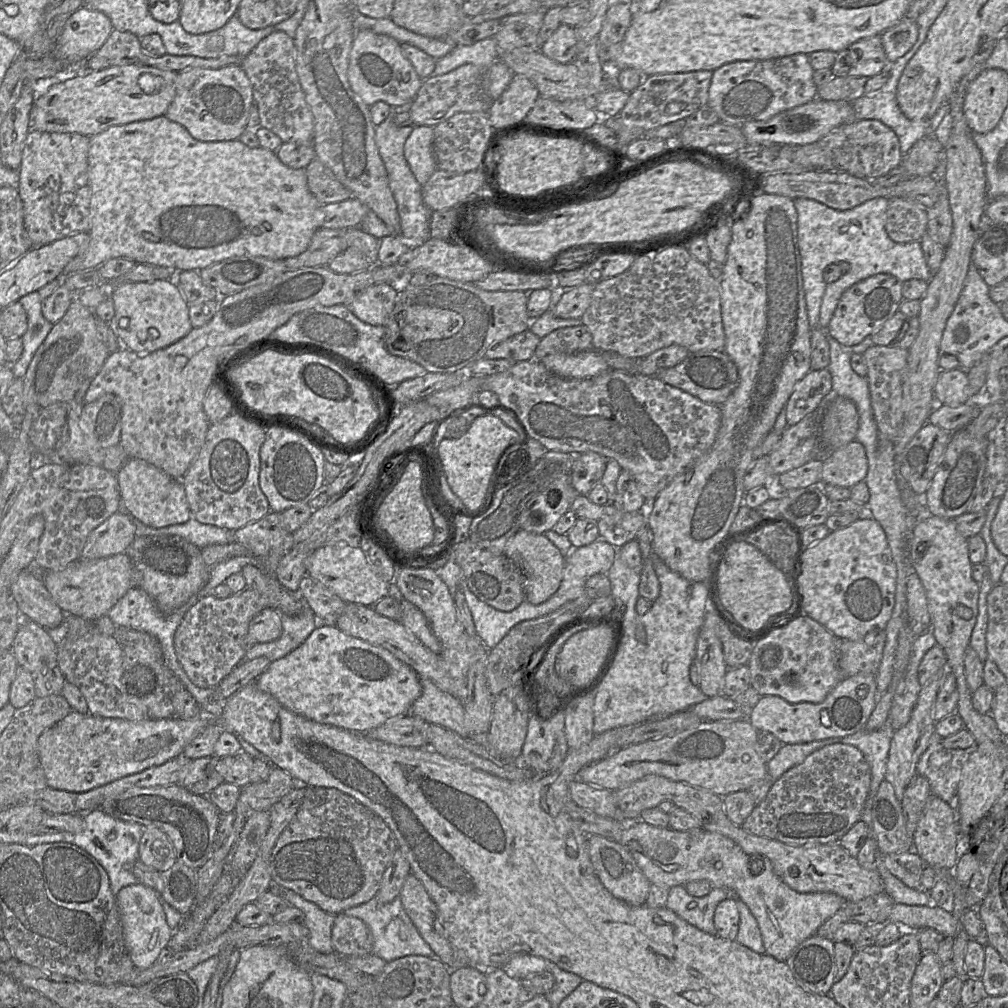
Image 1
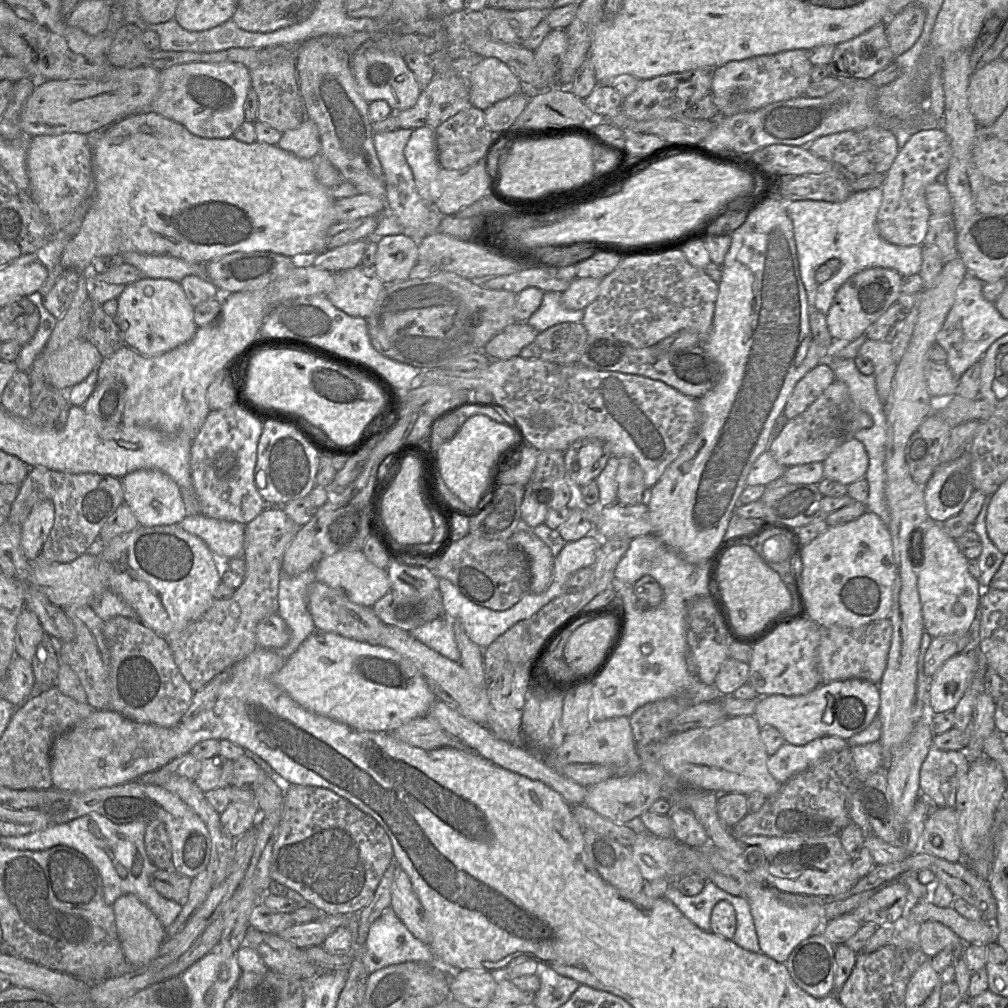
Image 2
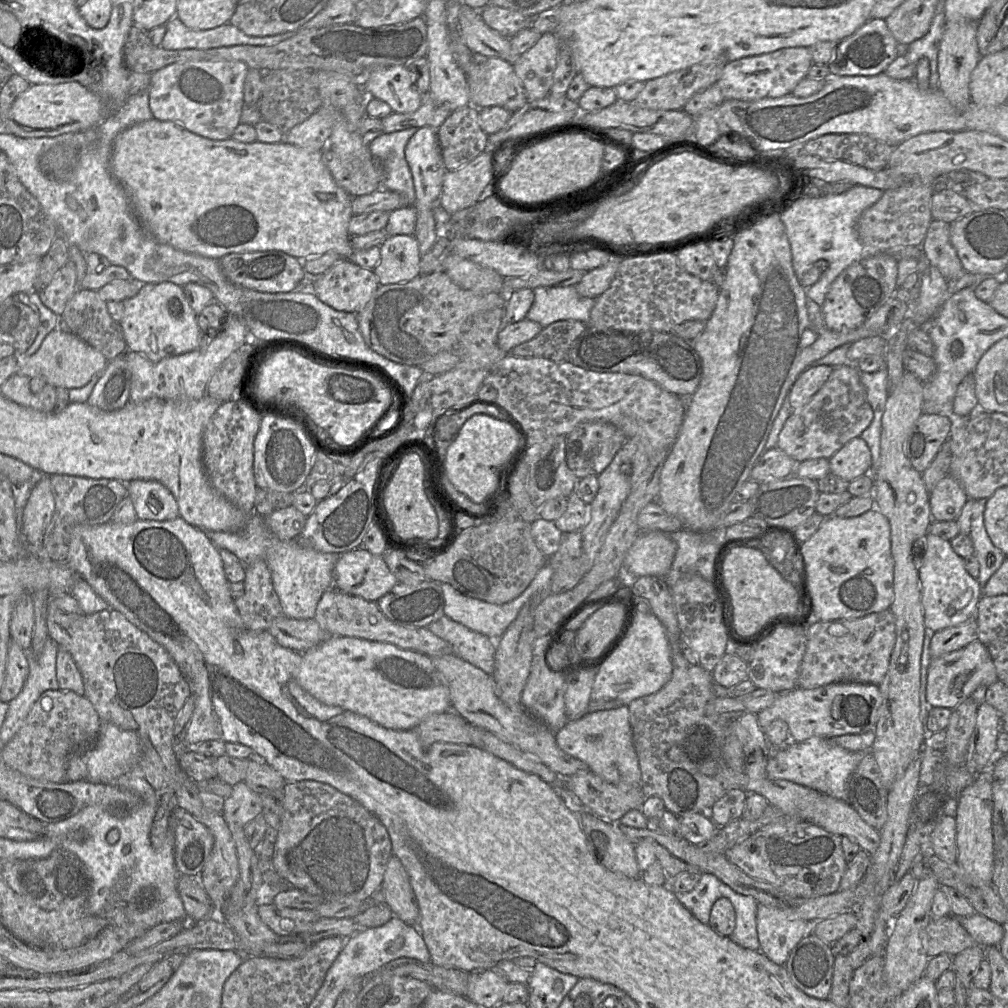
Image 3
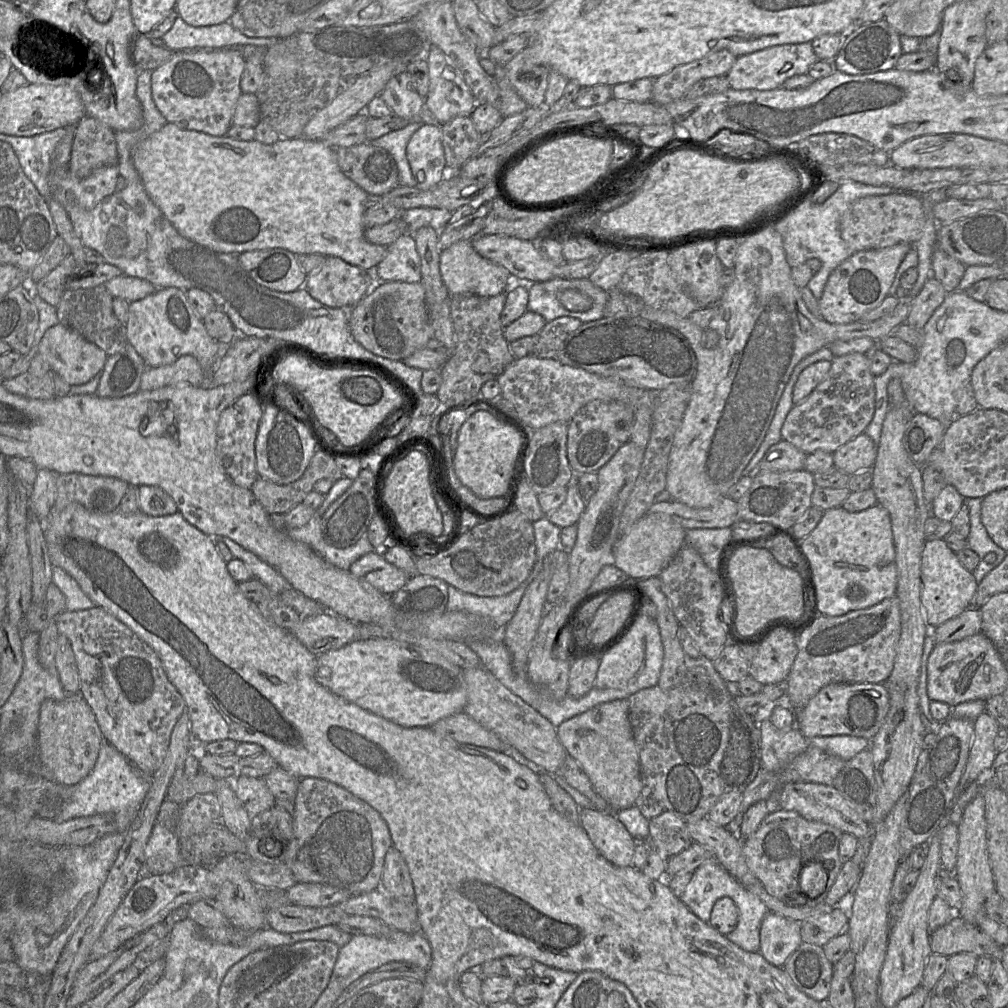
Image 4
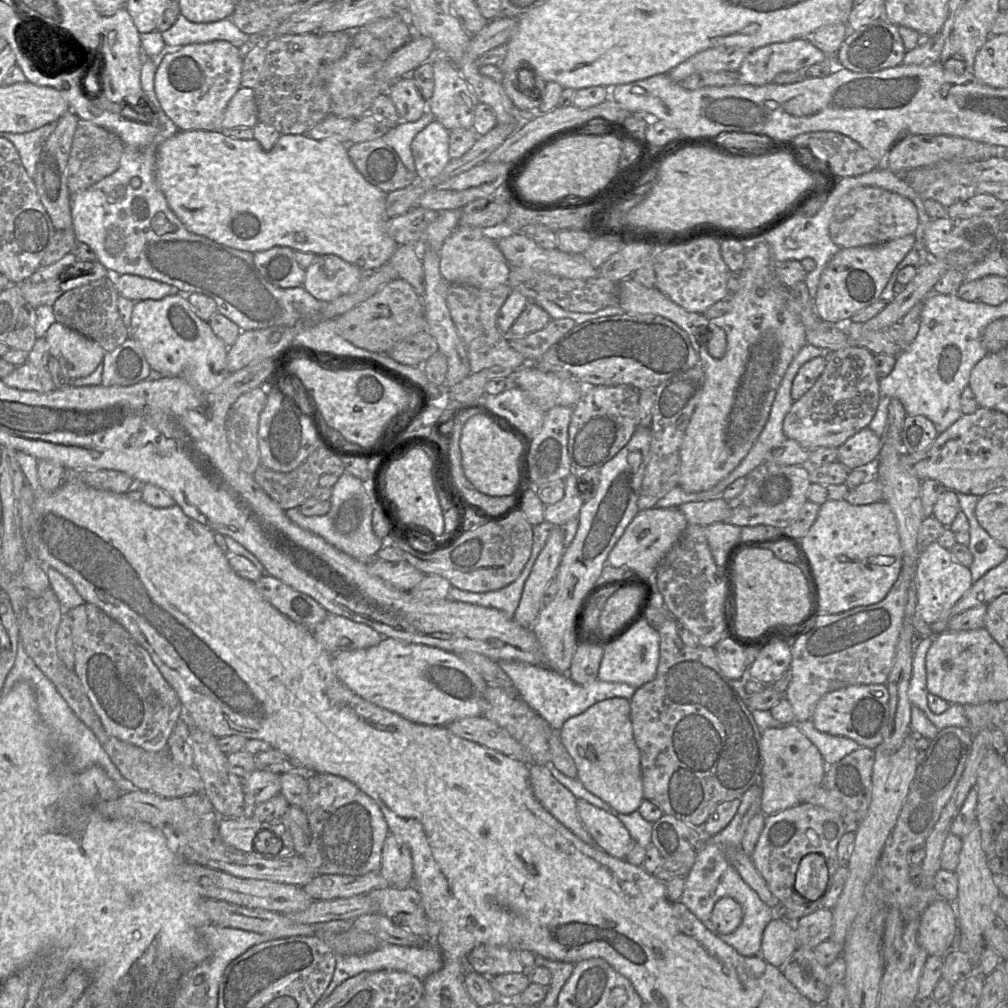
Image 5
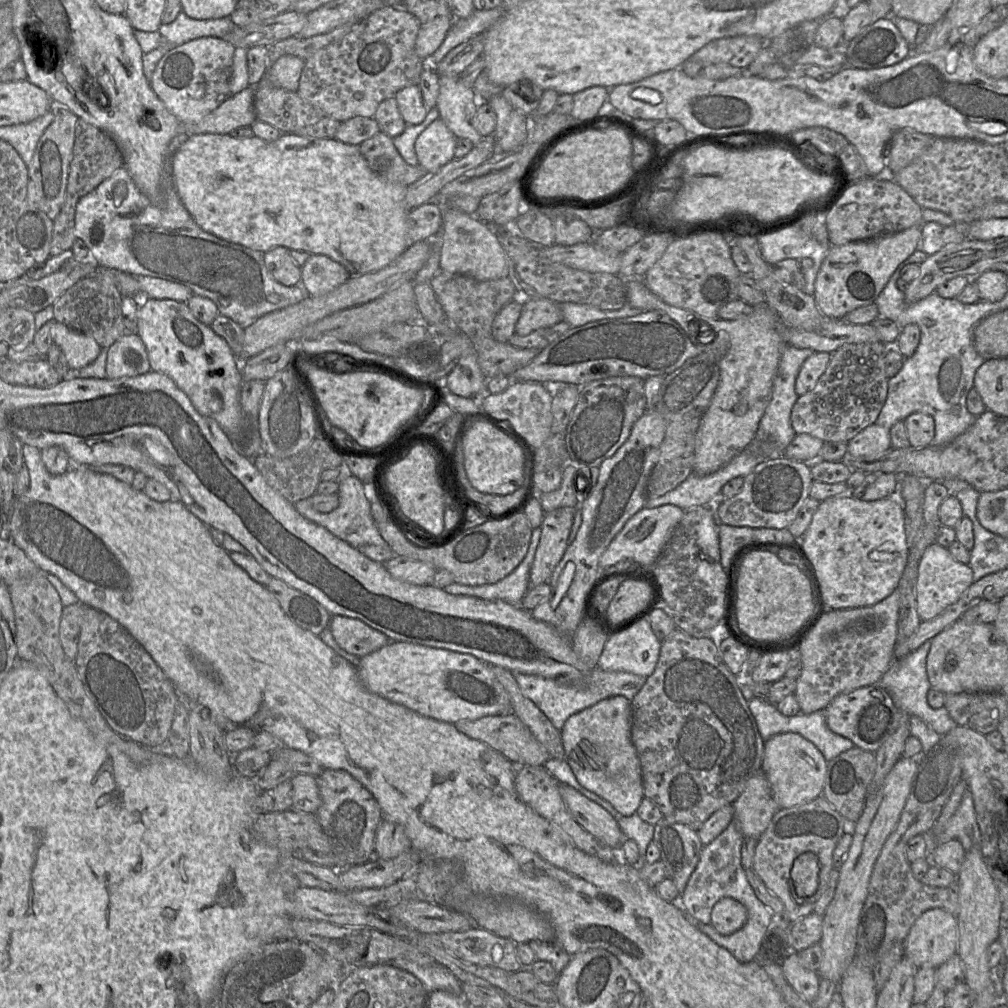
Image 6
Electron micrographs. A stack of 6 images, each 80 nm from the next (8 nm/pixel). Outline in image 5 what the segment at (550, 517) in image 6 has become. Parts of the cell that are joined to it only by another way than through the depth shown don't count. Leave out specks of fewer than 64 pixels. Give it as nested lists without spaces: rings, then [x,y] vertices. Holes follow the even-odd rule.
[[[555,527],[532,567],[525,582],[520,603],[513,615],[521,626],[533,627],[543,608],[545,589],[556,576],[564,552],[563,529]]]

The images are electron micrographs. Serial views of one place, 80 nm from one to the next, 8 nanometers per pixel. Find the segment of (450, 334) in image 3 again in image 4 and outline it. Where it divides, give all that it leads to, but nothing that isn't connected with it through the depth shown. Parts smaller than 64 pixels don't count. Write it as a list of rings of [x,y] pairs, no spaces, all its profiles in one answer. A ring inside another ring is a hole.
[[[380,282],[349,310],[350,332],[371,353],[390,360],[403,361],[434,338],[420,282]]]

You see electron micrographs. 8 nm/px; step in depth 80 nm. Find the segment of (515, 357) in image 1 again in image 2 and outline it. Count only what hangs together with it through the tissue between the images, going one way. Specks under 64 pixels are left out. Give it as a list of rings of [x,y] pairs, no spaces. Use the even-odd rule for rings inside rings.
[[[514,322],[511,325],[508,325],[500,333],[494,336],[482,349],[482,352],[485,353],[492,360],[507,360],[513,357],[519,356],[521,350],[532,343],[538,331],[532,326],[528,325],[526,322]]]

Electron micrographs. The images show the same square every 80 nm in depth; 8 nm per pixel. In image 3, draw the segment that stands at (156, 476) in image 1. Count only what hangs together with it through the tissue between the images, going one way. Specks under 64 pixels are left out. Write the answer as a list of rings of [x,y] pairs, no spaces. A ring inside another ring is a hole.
[[[132,480],[126,486],[137,519],[167,521],[179,517],[176,499],[161,483],[153,480]]]

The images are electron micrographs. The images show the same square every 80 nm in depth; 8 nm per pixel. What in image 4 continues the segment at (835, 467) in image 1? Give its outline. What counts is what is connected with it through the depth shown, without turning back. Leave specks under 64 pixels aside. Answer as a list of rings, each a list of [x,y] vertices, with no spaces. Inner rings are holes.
[[[863,432],[833,453],[833,465],[850,476],[871,470],[876,461],[877,451],[878,446]]]

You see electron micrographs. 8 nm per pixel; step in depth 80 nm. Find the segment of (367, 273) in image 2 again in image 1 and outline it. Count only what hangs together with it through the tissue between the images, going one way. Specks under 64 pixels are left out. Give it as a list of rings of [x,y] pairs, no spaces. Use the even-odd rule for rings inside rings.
[[[375,284],[358,292],[352,301],[345,305],[359,320],[372,326],[382,326],[396,303],[398,285]]]

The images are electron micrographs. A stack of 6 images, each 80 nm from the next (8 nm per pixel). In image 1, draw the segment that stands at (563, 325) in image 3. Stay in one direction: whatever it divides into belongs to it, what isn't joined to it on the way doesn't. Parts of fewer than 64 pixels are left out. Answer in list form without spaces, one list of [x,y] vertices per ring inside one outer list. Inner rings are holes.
[[[585,325],[564,327],[540,339],[534,359],[540,360],[546,355],[556,353],[572,354],[592,348],[592,336]]]

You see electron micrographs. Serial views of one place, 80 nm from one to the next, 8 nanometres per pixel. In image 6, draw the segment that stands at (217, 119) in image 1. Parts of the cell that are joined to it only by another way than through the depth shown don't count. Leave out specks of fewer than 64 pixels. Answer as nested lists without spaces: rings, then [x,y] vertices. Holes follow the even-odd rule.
[[[201,37],[168,51],[158,62],[150,85],[170,113],[183,123],[198,122],[230,95],[235,47],[223,38]]]

